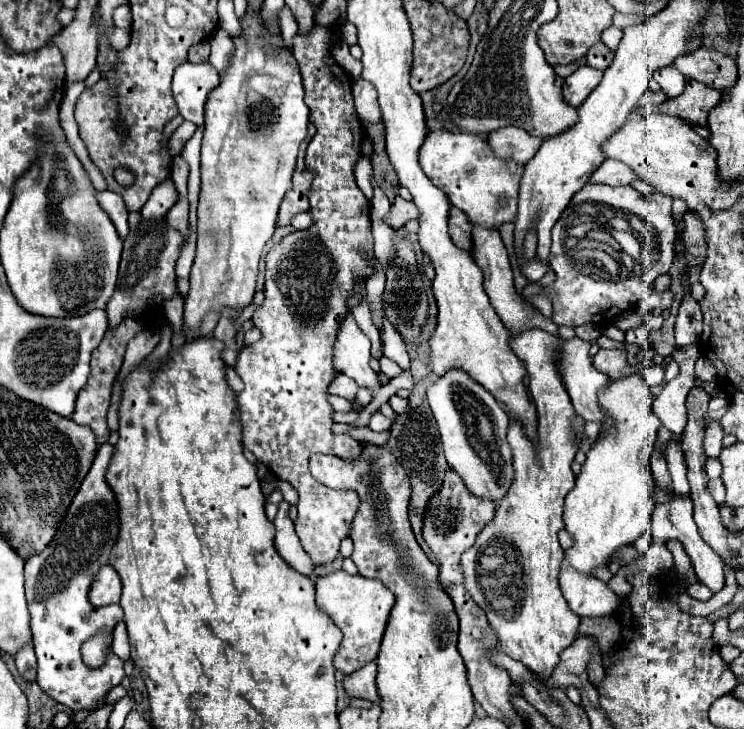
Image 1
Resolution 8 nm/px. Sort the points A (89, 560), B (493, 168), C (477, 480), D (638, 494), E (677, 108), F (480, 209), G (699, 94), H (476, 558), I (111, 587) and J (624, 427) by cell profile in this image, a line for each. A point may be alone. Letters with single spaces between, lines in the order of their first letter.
A
B F
C
D J
E G
H
I

